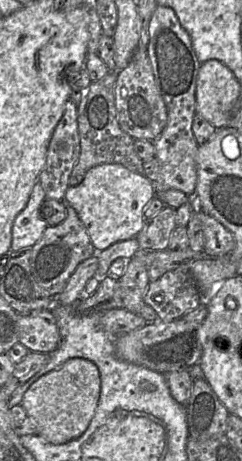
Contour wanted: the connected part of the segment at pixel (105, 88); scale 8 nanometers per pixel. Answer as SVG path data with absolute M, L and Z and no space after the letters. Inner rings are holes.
M110 71L102 79L91 82L78 104L81 152L69 178L70 186L80 184L87 171L100 164L121 164L136 173L144 174L143 161L134 149L134 139L122 130L117 119L114 87L118 72Z

